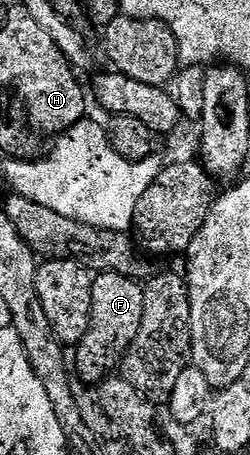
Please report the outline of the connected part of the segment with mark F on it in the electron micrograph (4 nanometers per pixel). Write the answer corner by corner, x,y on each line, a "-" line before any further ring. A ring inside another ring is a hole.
115,272
98,273
91,288
91,316
83,340
77,343
75,374
87,385
97,388
120,367
143,324
145,287
138,279

